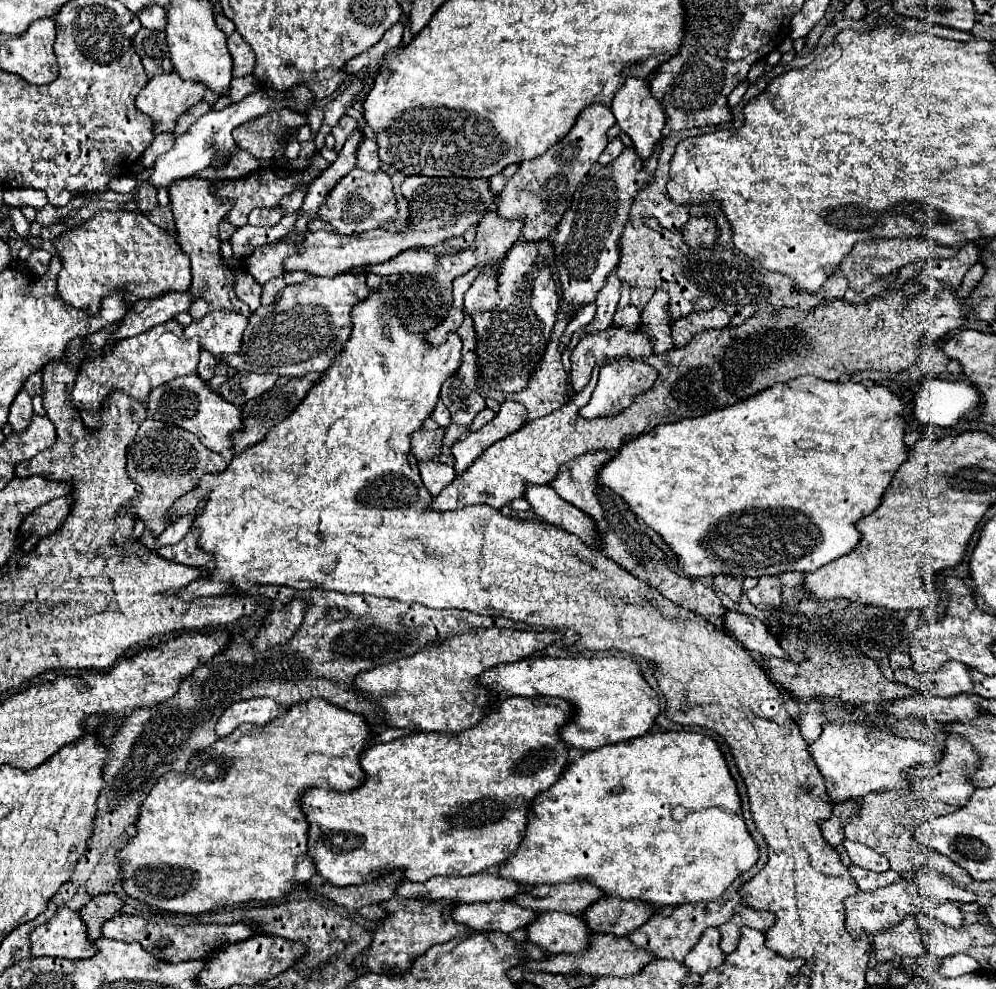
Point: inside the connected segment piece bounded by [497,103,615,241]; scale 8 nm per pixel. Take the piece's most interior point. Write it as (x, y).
(540, 192)

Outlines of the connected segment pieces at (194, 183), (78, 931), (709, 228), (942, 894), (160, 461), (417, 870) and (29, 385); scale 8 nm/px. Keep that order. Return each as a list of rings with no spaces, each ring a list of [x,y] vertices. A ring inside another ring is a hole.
[[[185,177],[185,179],[177,179],[177,183],[173,183],[169,187],[169,199],[171,199],[171,209],[175,215],[175,225],[177,225],[177,237],[181,243],[181,249],[189,255],[191,259],[191,275],[193,275],[193,283],[191,283],[191,293],[193,293],[193,305],[189,309],[189,313],[193,315],[193,321],[201,319],[203,315],[207,315],[209,311],[217,311],[217,309],[231,309],[231,311],[239,311],[243,315],[251,315],[249,307],[245,307],[245,303],[241,303],[235,293],[233,293],[233,273],[225,269],[223,261],[221,261],[221,239],[219,239],[219,223],[225,219],[225,215],[231,211],[233,201],[225,199],[225,197],[217,197],[213,193],[215,183],[209,179],[201,179],[201,177]]]
[[[59,907],[55,917],[29,935],[33,957],[63,957],[85,959],[97,953],[97,947],[87,941],[87,931],[79,913]]]
[[[691,217],[691,223],[685,225],[685,241],[689,247],[713,247],[717,239],[715,221],[707,217]]]
[[[919,871],[913,877],[913,883],[919,887],[917,891],[923,897],[933,897],[937,901],[975,901],[975,893],[957,887],[953,883],[949,883],[945,877],[941,877],[939,873],[929,873],[929,871]]]
[[[145,419],[127,447],[127,469],[129,477],[141,487],[141,495],[131,505],[133,513],[145,521],[145,527],[157,537],[169,525],[167,511],[169,507],[189,491],[197,487],[197,481],[205,473],[217,473],[227,467],[227,461],[221,453],[213,453],[203,447],[199,439],[193,439],[191,433],[183,431],[181,427],[165,425],[155,419]]]
[[[505,697],[499,701],[493,701],[485,707],[483,719],[473,725],[471,729],[465,729],[461,733],[449,733],[449,735],[437,735],[437,733],[413,733],[405,735],[401,739],[389,741],[389,743],[377,743],[361,753],[361,769],[365,771],[365,781],[351,791],[331,791],[321,787],[311,787],[301,795],[301,809],[309,823],[309,855],[315,859],[315,871],[331,885],[345,887],[345,885],[359,885],[363,881],[369,881],[371,873],[385,873],[401,869],[403,877],[411,883],[423,883],[425,879],[431,879],[435,875],[445,877],[467,877],[475,875],[487,867],[499,865],[505,861],[515,849],[517,843],[523,839],[523,831],[527,825],[527,809],[533,801],[533,797],[545,789],[549,789],[561,775],[561,771],[567,765],[569,757],[569,745],[565,745],[557,735],[561,725],[571,717],[571,705],[563,699],[551,699],[551,697]]]
[[[33,373],[29,375],[29,379],[25,381],[23,389],[33,397],[33,395],[39,395],[41,393],[41,373]]]

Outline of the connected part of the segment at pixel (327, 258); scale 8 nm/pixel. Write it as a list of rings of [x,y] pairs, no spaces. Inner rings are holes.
[[[405,177],[401,185],[403,197],[409,201],[409,223],[405,229],[391,233],[387,229],[371,229],[359,235],[337,235],[329,231],[307,233],[305,251],[285,261],[285,271],[307,271],[319,277],[335,277],[355,267],[377,265],[395,259],[403,251],[433,247],[447,239],[463,235],[471,225],[477,225],[485,213],[495,205],[495,195],[485,179],[459,179],[459,177]]]

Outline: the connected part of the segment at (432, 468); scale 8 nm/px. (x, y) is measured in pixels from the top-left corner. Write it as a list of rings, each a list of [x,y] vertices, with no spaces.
[[[439,461],[419,463],[419,471],[421,471],[423,485],[429,489],[429,493],[433,497],[439,495],[455,479],[455,469],[451,465],[443,465]]]

